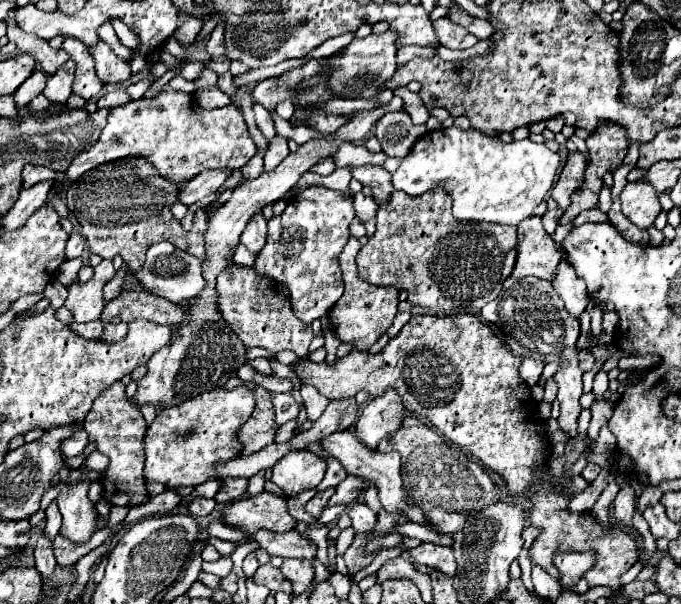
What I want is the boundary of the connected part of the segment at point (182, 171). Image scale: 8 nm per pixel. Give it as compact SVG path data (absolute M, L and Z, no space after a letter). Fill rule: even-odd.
M167 88L155 98L141 98L111 108L111 116L107 116L99 140L69 164L65 176L77 180L99 164L125 156L143 156L161 176L181 182L197 176L205 168L241 168L255 152L257 148L249 138L245 120L233 104L217 110L203 110L193 94Z

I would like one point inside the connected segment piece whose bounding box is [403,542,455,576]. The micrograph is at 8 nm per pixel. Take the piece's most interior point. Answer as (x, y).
(441, 557)

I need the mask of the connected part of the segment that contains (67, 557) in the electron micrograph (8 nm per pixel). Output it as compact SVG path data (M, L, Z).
M117 524L117 526L113 526L113 528L101 528L99 530L99 536L93 536L89 542L85 542L85 544L77 544L77 542L71 542L71 540L67 540L67 538L63 538L63 536L57 536L55 540L53 540L53 552L55 552L55 558L57 558L57 564L59 566L71 566L71 564L75 564L81 556L85 556L85 554L89 554L93 548L97 548L109 534L113 534L113 532L117 532L117 530L121 530L123 528L123 524Z

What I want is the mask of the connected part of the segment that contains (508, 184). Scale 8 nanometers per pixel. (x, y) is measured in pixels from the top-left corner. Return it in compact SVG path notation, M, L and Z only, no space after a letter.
M451 126L427 132L415 142L393 174L393 186L409 196L419 196L441 184L453 198L453 216L457 220L517 226L547 198L557 168L559 154L551 152L545 144L535 144L529 138L505 144L473 128L461 130Z

